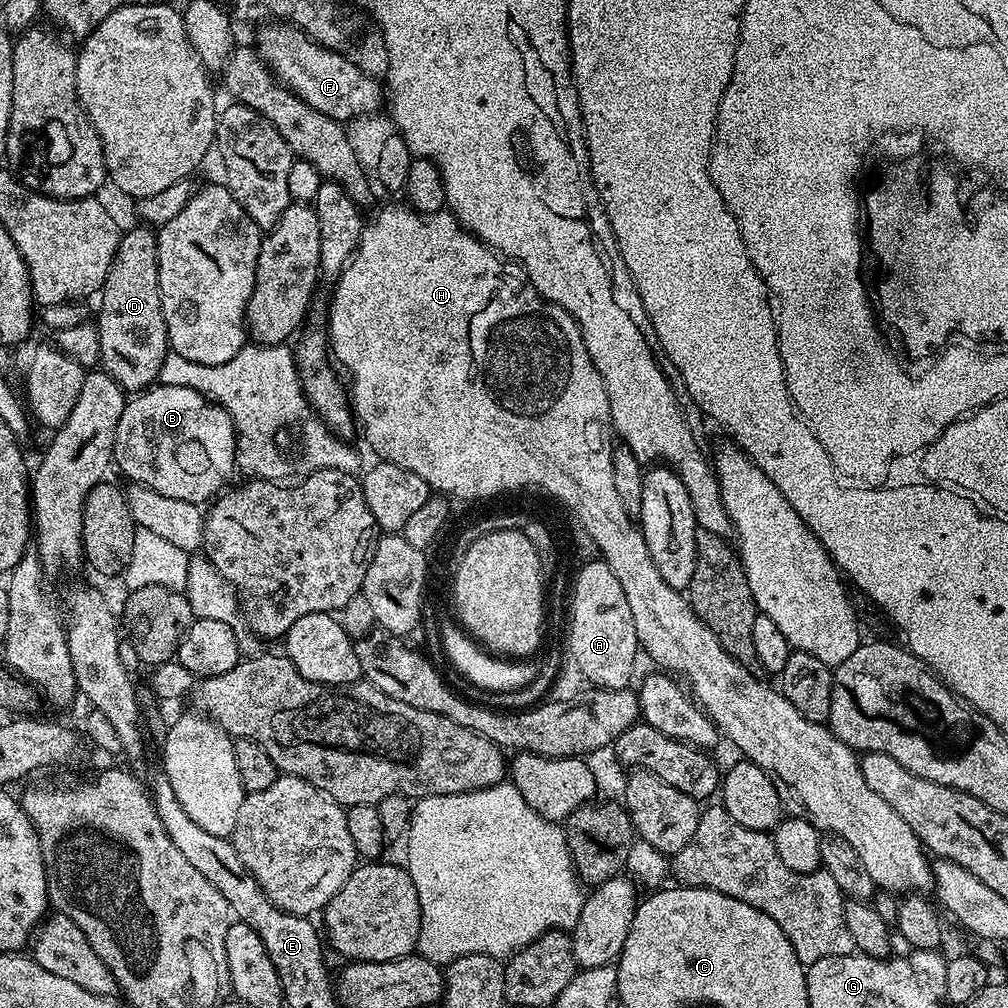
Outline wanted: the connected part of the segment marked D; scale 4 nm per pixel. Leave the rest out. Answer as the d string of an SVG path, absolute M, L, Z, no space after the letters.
M148 226L139 227L129 232L127 229L121 235L114 262L110 262L104 286L98 293L100 313L94 316L100 333L99 367L128 394L147 390L157 383L164 357L170 351L158 286L156 232Z

